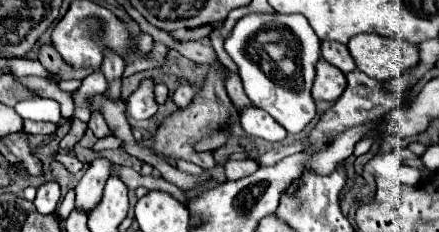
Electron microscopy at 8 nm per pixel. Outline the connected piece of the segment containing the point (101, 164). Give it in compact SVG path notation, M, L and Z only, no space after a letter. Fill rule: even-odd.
M103 157L95 159L89 169L85 171L83 179L75 187L75 209L89 215L103 197L103 187L109 179L111 163Z

